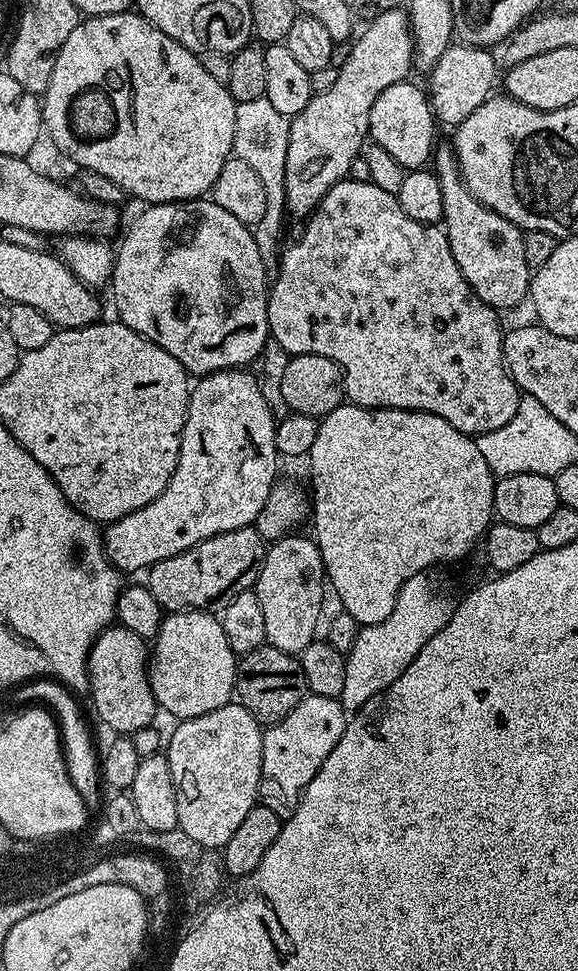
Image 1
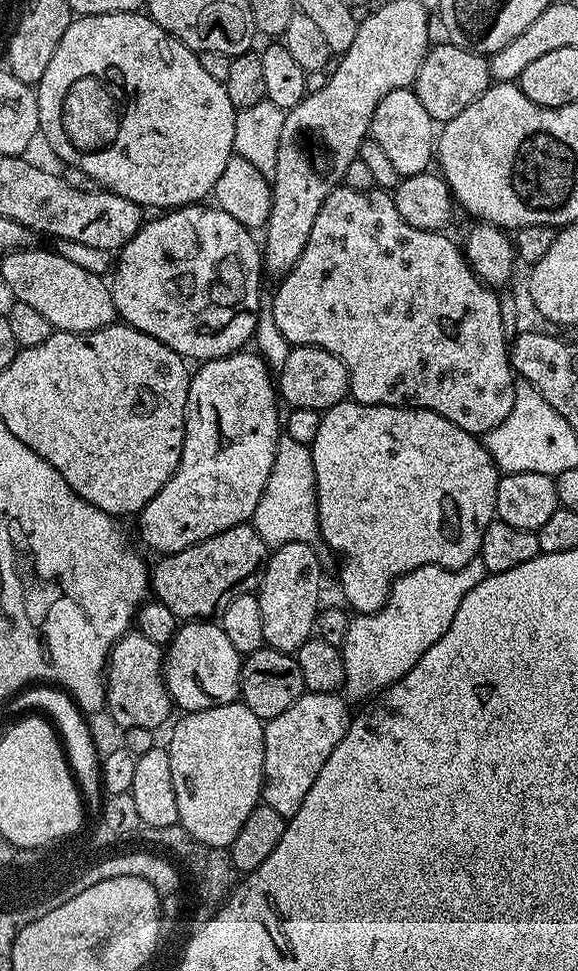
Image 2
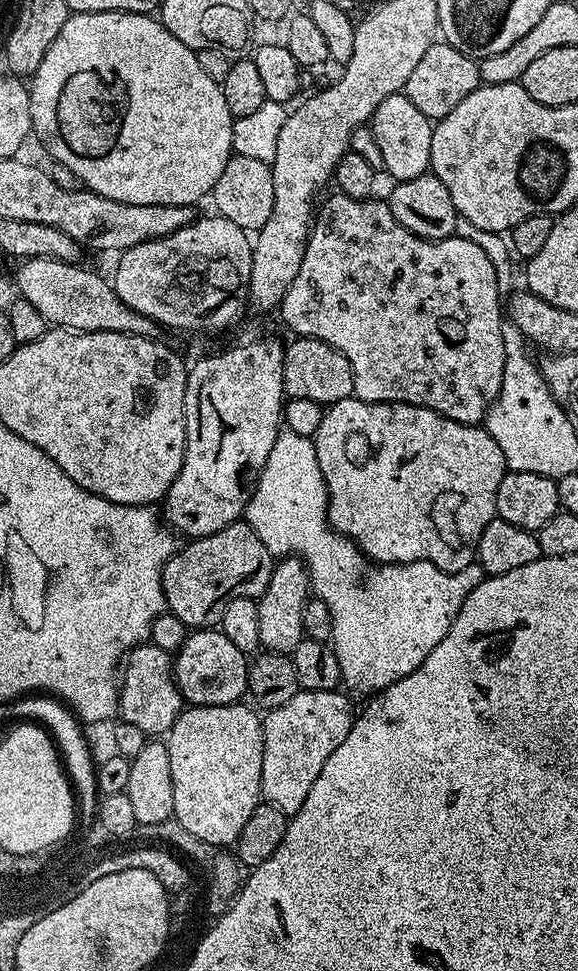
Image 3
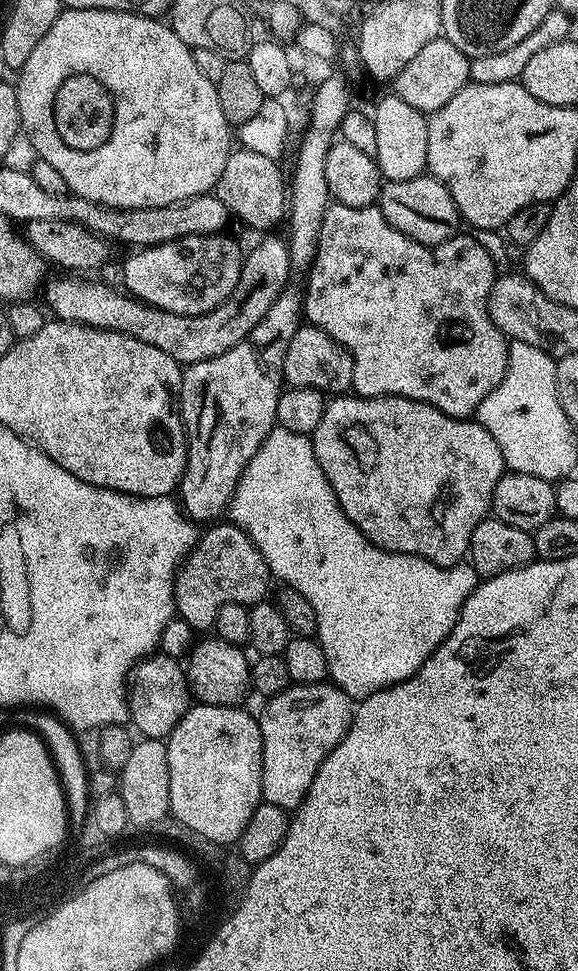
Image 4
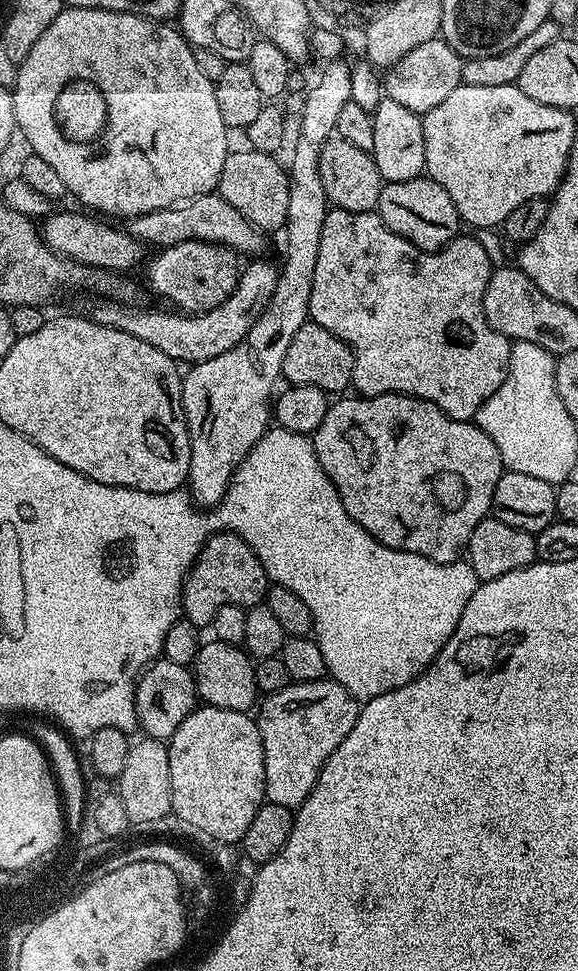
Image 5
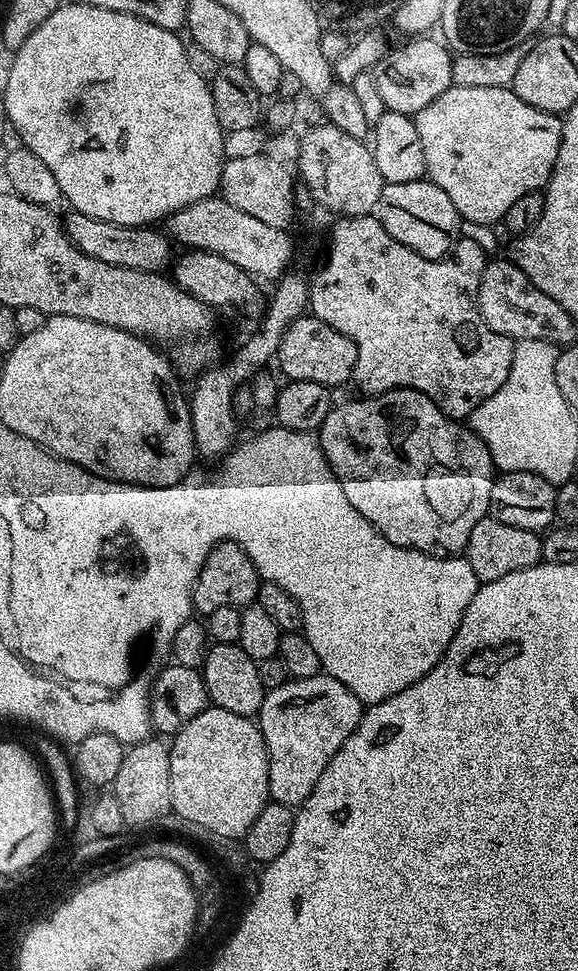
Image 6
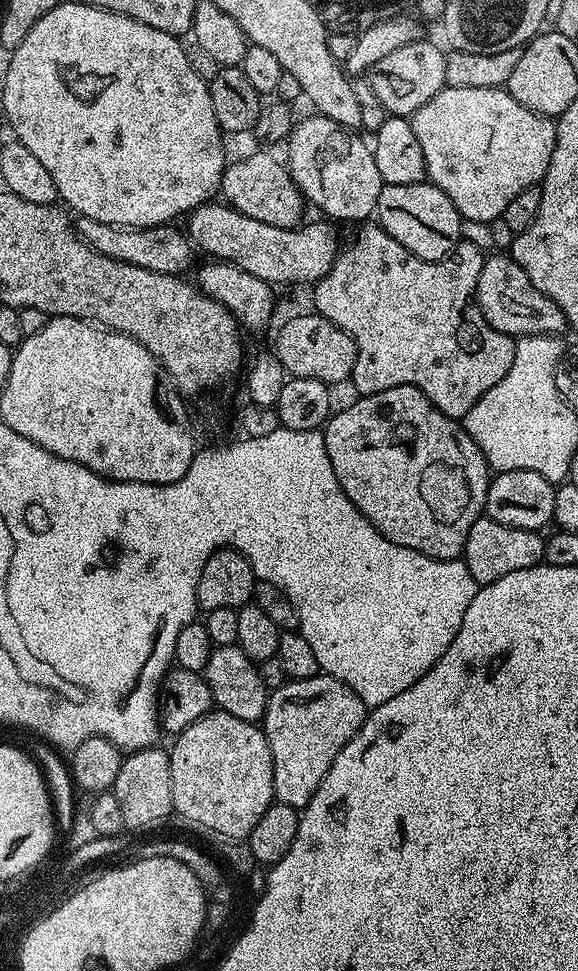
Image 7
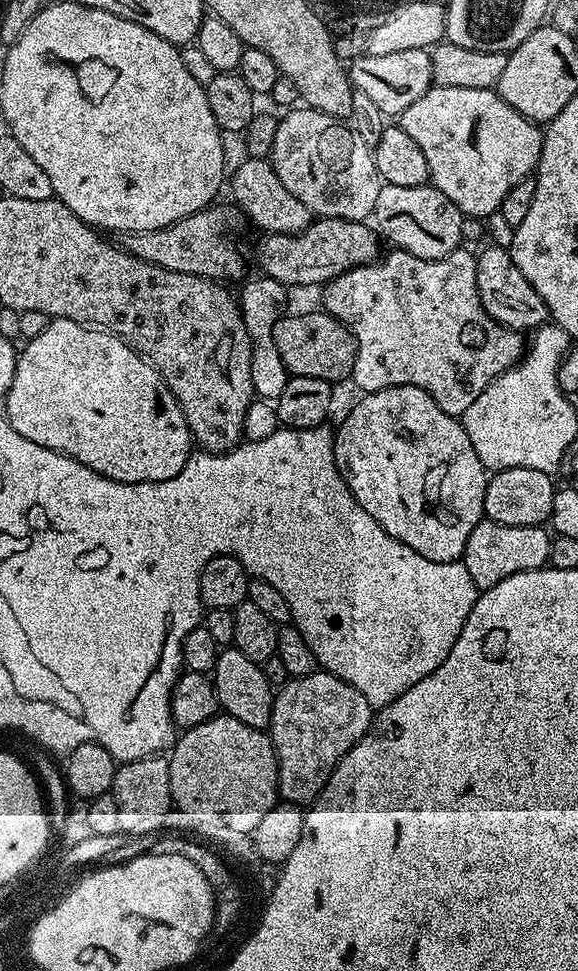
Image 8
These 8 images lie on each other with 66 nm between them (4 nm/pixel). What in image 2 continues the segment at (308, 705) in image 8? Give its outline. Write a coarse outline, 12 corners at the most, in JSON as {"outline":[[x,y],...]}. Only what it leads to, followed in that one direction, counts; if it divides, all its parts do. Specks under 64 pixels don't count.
{"outline":[[305,691],[264,725],[263,803],[285,818],[342,742],[349,705]]}

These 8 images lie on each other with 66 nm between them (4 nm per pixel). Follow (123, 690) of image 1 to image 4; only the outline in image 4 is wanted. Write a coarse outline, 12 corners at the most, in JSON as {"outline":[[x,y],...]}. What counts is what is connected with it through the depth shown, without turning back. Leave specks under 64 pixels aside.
{"outline":[[145,656],[126,685],[141,737],[164,740],[194,696],[177,657]]}

